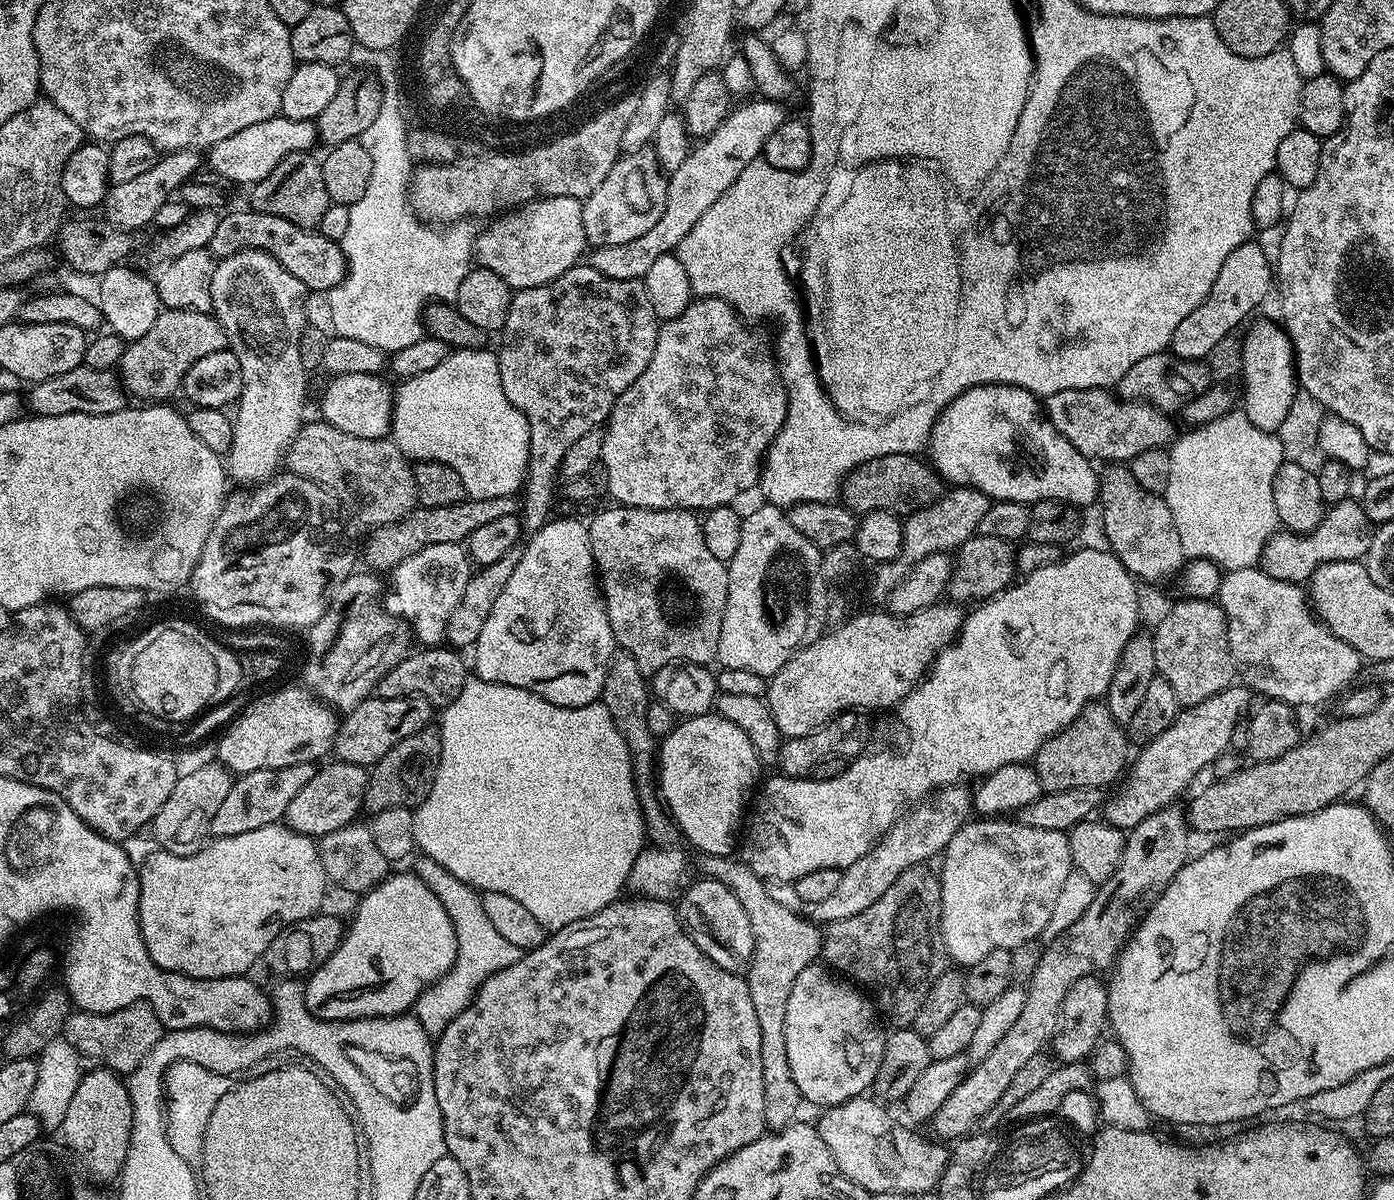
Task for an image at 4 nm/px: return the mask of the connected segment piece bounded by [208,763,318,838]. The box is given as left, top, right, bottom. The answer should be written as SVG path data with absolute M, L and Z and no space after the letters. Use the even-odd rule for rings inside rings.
M315 763L299 764L278 769L254 770L233 779L230 794L226 794L221 808L210 821L209 837L247 834L250 830L260 829L261 826L281 823L286 814L286 806L290 806L292 799L302 791L306 782L310 782L310 778L314 778L317 770Z

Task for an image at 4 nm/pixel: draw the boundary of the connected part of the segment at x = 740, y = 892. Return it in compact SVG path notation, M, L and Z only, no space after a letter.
M704 856L702 862L704 862L703 875L705 877L718 880L726 886L730 886L730 890L734 890L734 896L742 902L742 906L746 910L746 918L750 918L750 926L754 930L754 954L746 969L746 979L748 989L750 990L750 998L754 1001L754 1014L758 1014L758 1030L762 1030L762 1086L766 1090L766 1122L769 1129L779 1130L797 1119L796 1111L799 1110L800 1104L802 1105L802 1097L798 1090L798 1085L794 1082L794 1074L790 1074L790 1062L786 1059L786 1002L790 1002L790 990L794 990L794 978L798 978L798 974L802 974L802 970L806 970L806 966L815 964L821 959L824 934L811 919L805 918L803 920L803 915L800 912L788 912L786 906L781 906L779 902L774 902L774 898L770 898L770 894L766 894L764 881L760 879L758 874L754 874L754 870L750 870L750 866L744 864L743 859L733 858L732 856Z

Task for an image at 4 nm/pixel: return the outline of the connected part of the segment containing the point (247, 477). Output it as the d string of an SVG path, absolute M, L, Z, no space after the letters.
M242 248L217 263L214 282L210 282L210 294L212 312L222 326L227 347L234 358L238 358L238 366L242 366L242 390L234 408L234 442L226 457L226 472L240 486L263 484L281 471L289 446L306 423L304 399L308 396L309 373L302 362L300 339L306 327L304 315L308 312L310 293L308 287L287 272L269 252Z

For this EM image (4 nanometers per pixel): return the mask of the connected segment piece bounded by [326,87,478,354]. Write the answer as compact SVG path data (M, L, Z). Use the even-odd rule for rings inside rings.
M385 87L380 97L378 116L358 138L360 144L366 146L373 168L366 194L350 205L350 223L346 226L346 234L338 242L348 260L348 271L342 282L338 282L338 286L326 294L328 316L332 319L332 332L335 335L366 342L387 354L403 350L426 335L423 315L429 304L455 301L462 278L466 278L473 267L474 237L478 232L477 225L472 225L475 223L471 219L433 226L413 212L407 197L410 187L407 134L408 128L400 113L400 96L394 89Z

